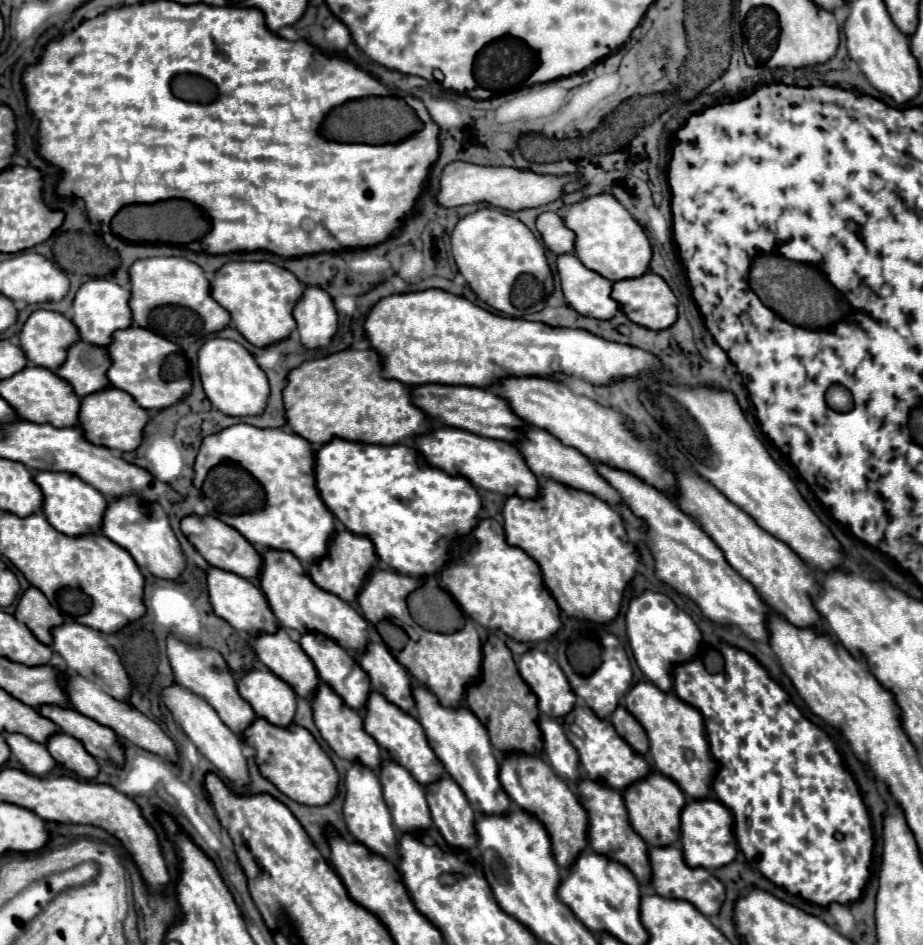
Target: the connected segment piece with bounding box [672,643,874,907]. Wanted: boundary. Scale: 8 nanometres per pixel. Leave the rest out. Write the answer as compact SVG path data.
M720 643L718 645L722 657L724 657L724 671L722 673L716 673L716 675L710 675L702 661L698 659L690 659L682 665L678 665L672 675L674 675L674 693L684 699L688 705L696 707L702 717L704 717L704 727L706 727L706 735L708 735L708 743L710 743L710 753L712 753L712 759L716 761L718 765L718 771L712 779L712 789L716 791L718 799L732 811L734 815L734 835L736 835L736 841L738 841L738 847L742 849L742 853L746 855L746 861L754 867L758 867L758 871L770 879L772 883L776 883L778 887L784 887L788 893L792 895L800 895L802 899L810 901L810 903L816 903L816 905L830 905L830 903L854 903L858 901L868 877L870 877L870 859L872 859L872 829L870 829L870 817L868 817L868 811L862 803L862 797L858 793L858 785L854 783L850 771L846 769L840 753L836 751L836 745L834 741L818 727L814 725L812 721L808 721L798 709L794 703L788 701L787 694L782 687L776 681L770 679L770 675L766 673L766 669L746 651L738 649L738 647L732 647L728 643Z

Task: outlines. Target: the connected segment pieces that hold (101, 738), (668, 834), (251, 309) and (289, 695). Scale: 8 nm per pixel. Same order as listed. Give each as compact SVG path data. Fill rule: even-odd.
M40 705L38 713L58 725L62 733L72 735L74 739L82 741L86 751L96 759L106 759L114 765L124 763L122 747L118 745L118 737L110 727L96 723L94 719L78 713L72 707L60 705Z
M652 771L644 779L632 783L630 787L626 787L622 791L622 797L624 797L626 809L628 809L632 829L650 847L672 845L674 841L678 841L678 837L680 837L680 811L682 811L682 807L686 803L686 797L680 791L680 787L676 787L676 783L672 783L672 779Z
M230 261L216 271L210 287L210 295L230 313L234 329L256 347L266 347L292 333L296 327L292 303L300 299L300 291L304 285L288 269L268 261Z
M250 669L236 681L240 695L250 703L254 713L258 717L264 717L272 725L288 727L292 723L294 711L296 711L296 693L288 683L284 683L280 677L276 677L272 671L262 671L262 669Z

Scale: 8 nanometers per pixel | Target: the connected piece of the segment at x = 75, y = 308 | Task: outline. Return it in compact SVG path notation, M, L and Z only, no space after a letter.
M90 279L80 285L74 301L72 301L72 317L70 321L78 329L78 335L82 341L106 347L110 343L112 331L118 331L120 327L132 325L132 313L128 307L130 291L120 287L114 281L108 279Z

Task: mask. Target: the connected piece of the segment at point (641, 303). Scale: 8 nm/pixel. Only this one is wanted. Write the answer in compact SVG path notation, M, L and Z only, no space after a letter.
M648 271L640 277L632 277L632 279L622 279L622 281L616 281L614 287L612 287L612 299L616 303L620 303L620 311L634 323L642 325L642 327L648 327L648 329L668 329L678 313L676 313L676 297L672 293L672 289L666 285L666 281Z

